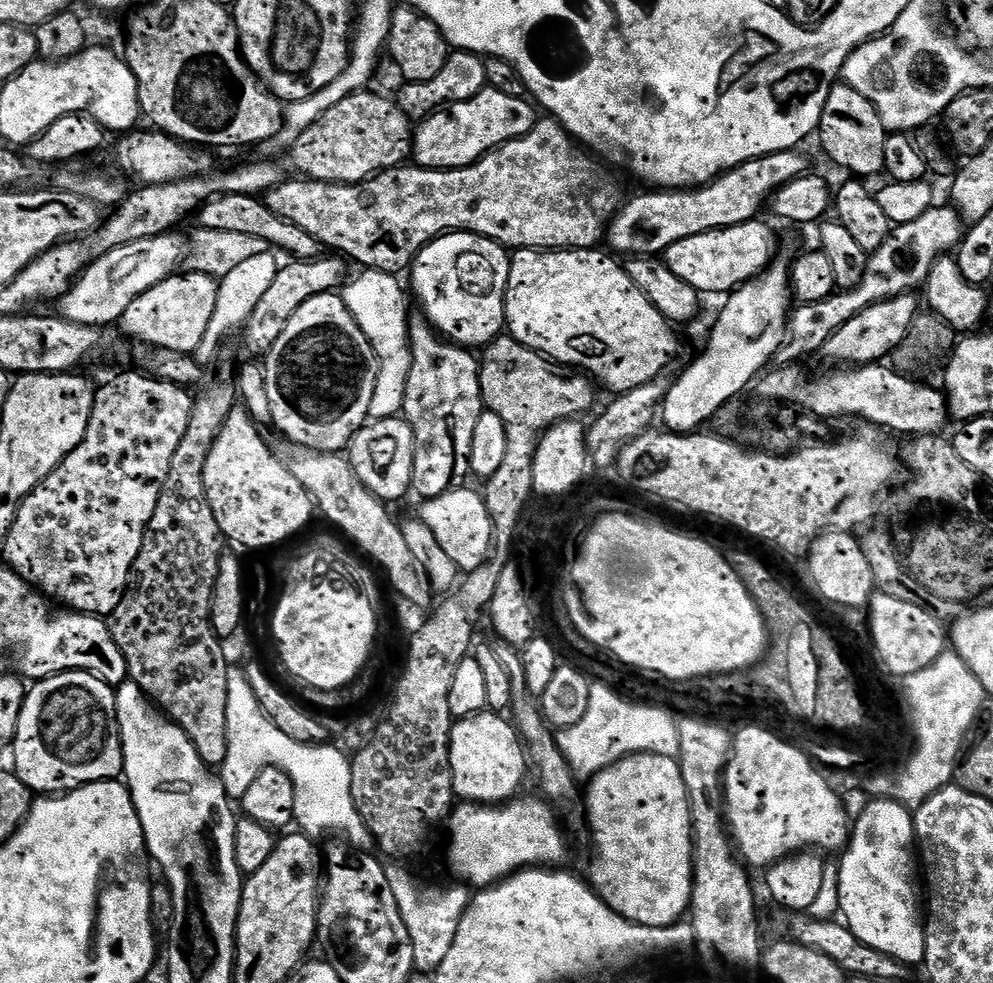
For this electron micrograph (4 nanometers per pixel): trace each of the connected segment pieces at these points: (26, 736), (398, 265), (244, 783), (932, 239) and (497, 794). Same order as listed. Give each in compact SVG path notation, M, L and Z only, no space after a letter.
M60 672L35 681L27 689L10 751L16 776L33 794L63 794L83 784L117 779L124 771L124 755L116 717L116 688L89 672Z
M551 118L537 119L536 124L525 136L519 136L516 140L506 142L501 148L495 148L488 152L478 162L474 162L465 168L421 168L419 166L401 166L391 168L385 172L379 172L369 180L363 180L360 184L327 184L325 180L310 180L307 178L285 179L284 183L277 188L271 188L266 193L266 203L270 211L278 214L286 222L294 222L294 226L302 226L306 234L310 234L325 249L336 254L343 254L349 261L364 264L365 269L378 272L391 272L400 274L400 271L407 269L416 256L425 248L430 241L444 235L445 232L472 232L476 236L485 236L493 240L495 244L503 244L509 250L522 248L535 248L537 250L592 250L596 244L605 239L608 231L608 224L616 217L622 207L620 198L620 184L599 164L597 157L591 151L585 150L572 135L568 133L561 124Z
M243 671L228 673L228 701L226 702L226 730L228 749L218 775L224 783L228 799L243 801L250 782L267 768L282 770L294 782L294 824L309 838L328 836L331 832L341 832L343 839L353 848L368 850L373 847L372 832L362 822L352 797L352 761L339 747L331 748L331 743L303 744L294 742L274 726L274 722L262 710L254 690Z
M933 206L930 210L926 210L926 214L922 214L922 218L914 218L914 222L895 225L886 242L882 242L869 255L864 273L852 287L837 290L825 300L800 304L791 309L788 331L784 343L776 351L775 363L780 366L792 366L800 362L803 356L819 353L826 341L862 310L866 310L872 304L919 289L924 279L928 277L933 261L939 255L951 253L959 245L965 231L966 225L963 219L952 206L949 208Z
M491 710L457 719L450 734L452 785L461 801L499 806L515 797L524 780L526 749L511 719Z

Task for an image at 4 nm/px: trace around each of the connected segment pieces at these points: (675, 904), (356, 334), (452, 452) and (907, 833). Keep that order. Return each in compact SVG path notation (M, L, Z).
M639 752L636 756L627 756L617 764L603 768L591 777L586 784L586 824L592 828L592 840L596 843L596 861L588 868L587 883L600 899L610 906L622 918L642 926L670 926L681 919L680 916L689 911L692 903L692 819L690 818L690 802L686 794L686 782L682 778L679 763L673 757L654 754L653 752Z
M323 292L298 306L298 310L286 322L278 342L263 357L267 397L270 402L271 423L297 448L309 448L315 452L343 453L352 435L369 423L370 401L374 399L374 382L378 382L376 355L358 322L350 314L343 295Z
M423 314L409 315L408 341L412 343L412 365L402 416L416 439L412 492L433 500L469 479L470 441L480 413L485 411L480 396L480 361L469 349L444 339Z
M872 798L851 825L848 843L838 860L838 912L843 923L854 935L862 938L866 946L874 946L874 950L882 950L882 954L906 966L923 965L926 950L922 900L916 897L918 860L914 855L915 844L913 813L896 800Z

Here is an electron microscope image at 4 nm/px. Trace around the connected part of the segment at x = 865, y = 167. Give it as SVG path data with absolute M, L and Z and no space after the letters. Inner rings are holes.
M843 82L833 84L826 98L826 106L820 115L818 137L824 152L840 168L856 178L881 175L884 172L884 138L886 129L882 126L882 118L878 118L878 110L858 90L854 90Z

